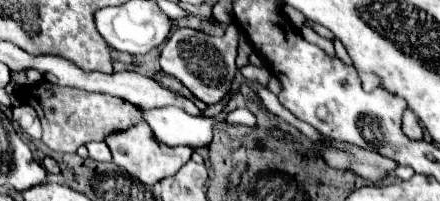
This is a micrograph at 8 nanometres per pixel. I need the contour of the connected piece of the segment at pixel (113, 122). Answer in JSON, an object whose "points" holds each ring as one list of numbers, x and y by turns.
{"points":[[45,79,33,88,21,88,19,96,23,104,29,104,35,108,43,124,41,142,55,152,77,152,79,146,85,146,93,140,105,140,111,134,123,132,125,128,131,128,143,122,143,110,123,98,113,98,109,94,90,93,71,88,71,86,57,86]]}

